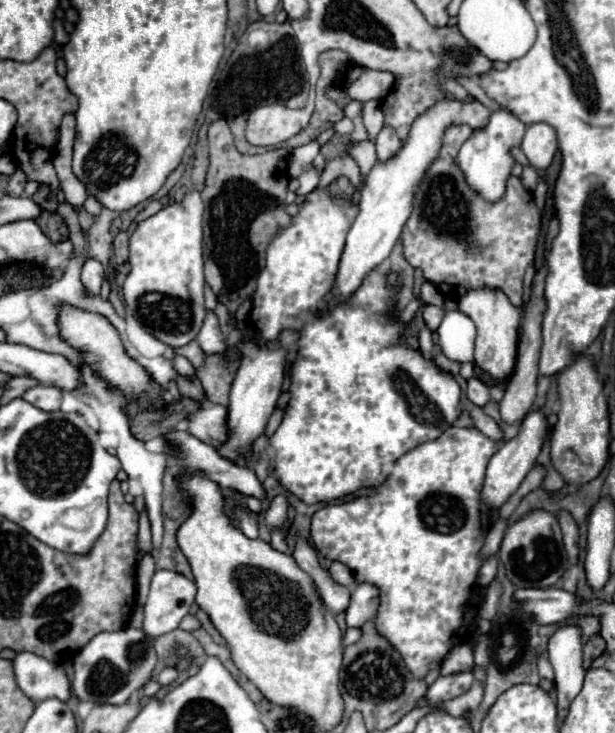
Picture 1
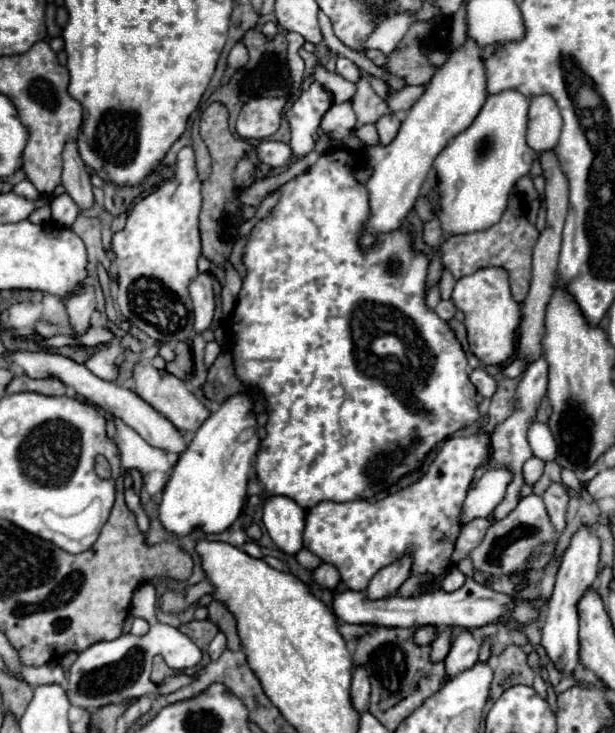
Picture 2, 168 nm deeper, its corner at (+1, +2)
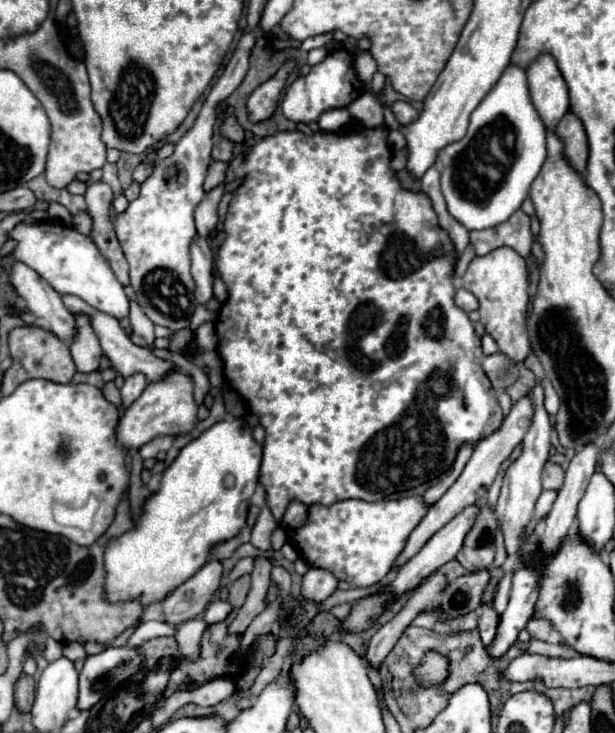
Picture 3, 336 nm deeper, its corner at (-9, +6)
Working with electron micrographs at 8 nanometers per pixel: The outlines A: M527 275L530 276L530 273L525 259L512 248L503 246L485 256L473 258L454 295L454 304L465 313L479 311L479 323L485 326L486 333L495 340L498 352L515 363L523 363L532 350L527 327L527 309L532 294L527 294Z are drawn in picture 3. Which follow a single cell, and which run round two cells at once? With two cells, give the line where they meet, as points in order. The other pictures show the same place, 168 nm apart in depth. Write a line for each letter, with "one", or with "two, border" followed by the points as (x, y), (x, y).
A: two, border (459, 285), (465, 287), (474, 296), (477, 300), (478, 309)

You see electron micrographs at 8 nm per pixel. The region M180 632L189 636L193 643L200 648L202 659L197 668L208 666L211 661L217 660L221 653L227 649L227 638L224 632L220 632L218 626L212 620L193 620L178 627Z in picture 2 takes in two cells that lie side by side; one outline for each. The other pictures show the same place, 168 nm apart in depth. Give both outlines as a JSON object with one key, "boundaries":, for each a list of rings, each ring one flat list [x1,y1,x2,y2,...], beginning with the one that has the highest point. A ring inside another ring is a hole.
{"boundaries":[[[195,619,187,624,182,624,178,629,180,632,185,633,186,636,189,636,189,638,193,640,193,643,199,647,202,652,202,659,197,668,208,666,211,662,208,647,213,641,214,636,220,631,218,626,209,619,202,621]],[[217,632,213,641,209,644,208,653,211,661,217,660,221,653,227,649,227,638,224,632]]]}

